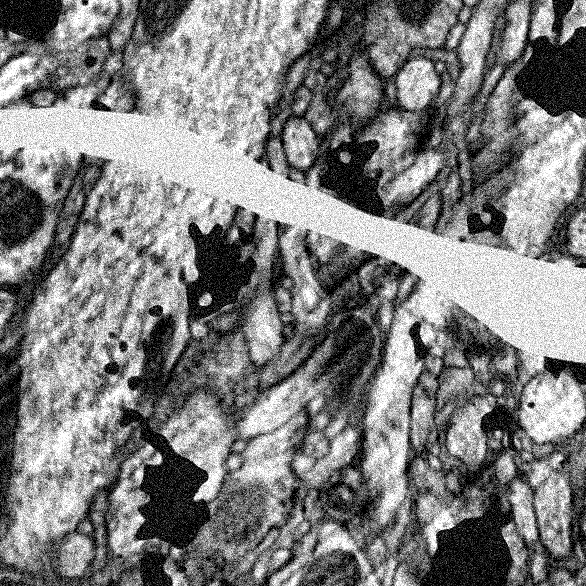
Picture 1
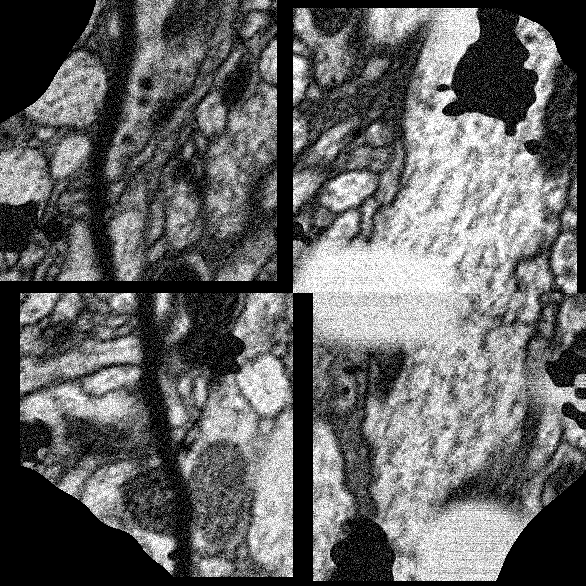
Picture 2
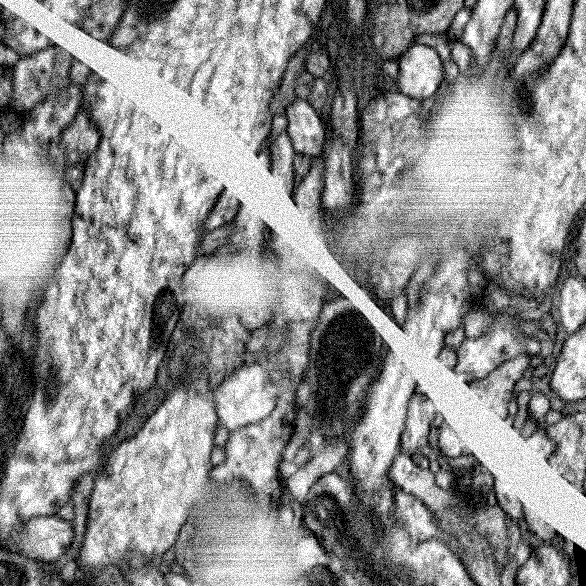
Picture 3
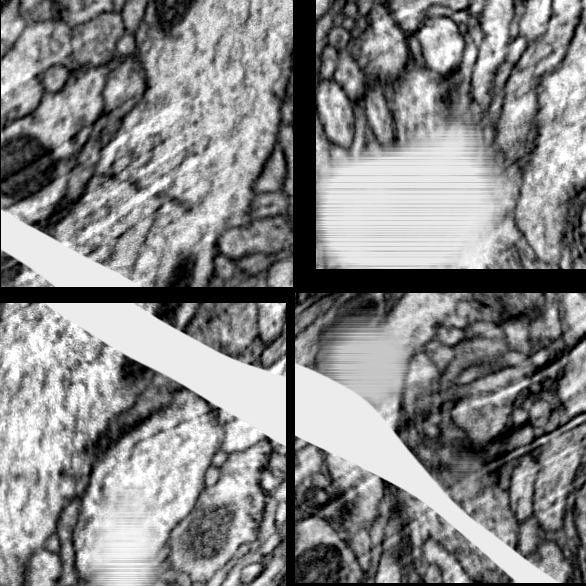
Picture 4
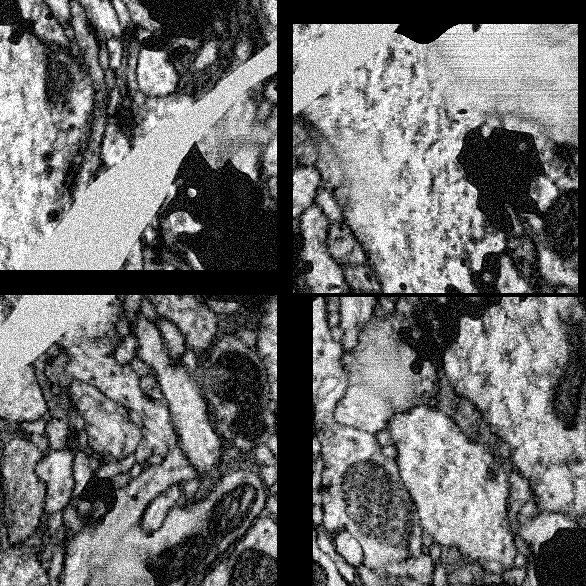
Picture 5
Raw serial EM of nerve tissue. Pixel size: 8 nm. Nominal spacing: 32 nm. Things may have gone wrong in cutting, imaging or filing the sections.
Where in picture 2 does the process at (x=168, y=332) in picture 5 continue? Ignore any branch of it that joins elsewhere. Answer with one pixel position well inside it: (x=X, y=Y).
(x=153, y=231)

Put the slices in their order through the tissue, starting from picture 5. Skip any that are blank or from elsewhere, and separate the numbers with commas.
5, 2, 3, 1, 4

